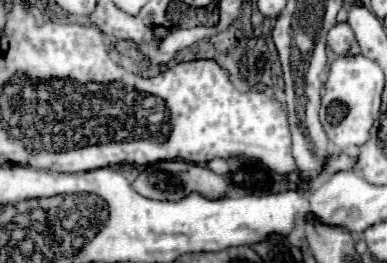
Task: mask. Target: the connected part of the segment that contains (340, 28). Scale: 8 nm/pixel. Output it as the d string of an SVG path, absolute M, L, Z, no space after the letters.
M337 24L329 30L327 34L327 46L337 54L337 56L345 56L353 44L355 36L349 28L349 24Z

